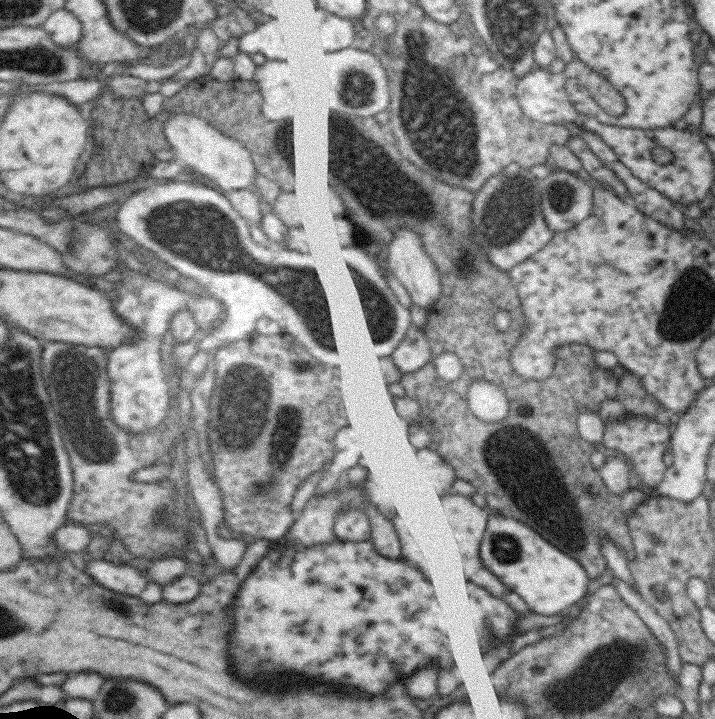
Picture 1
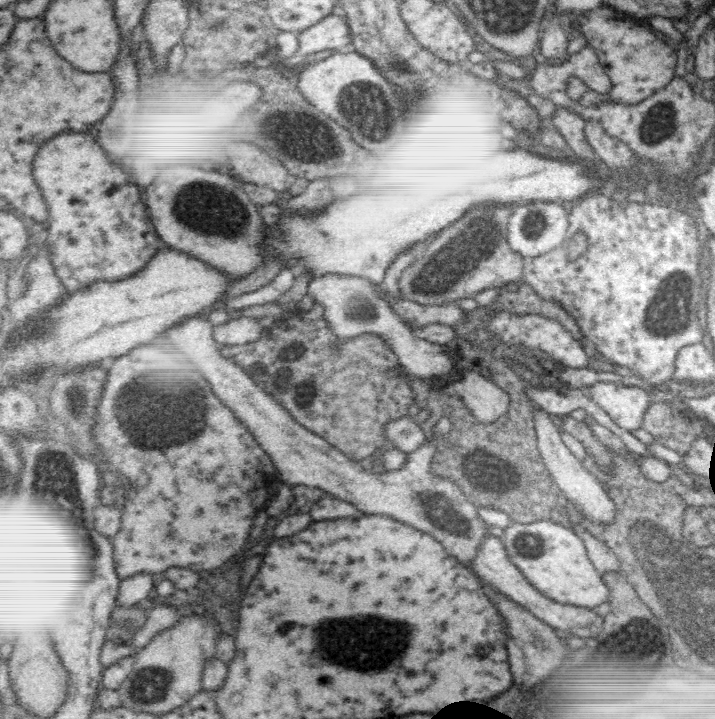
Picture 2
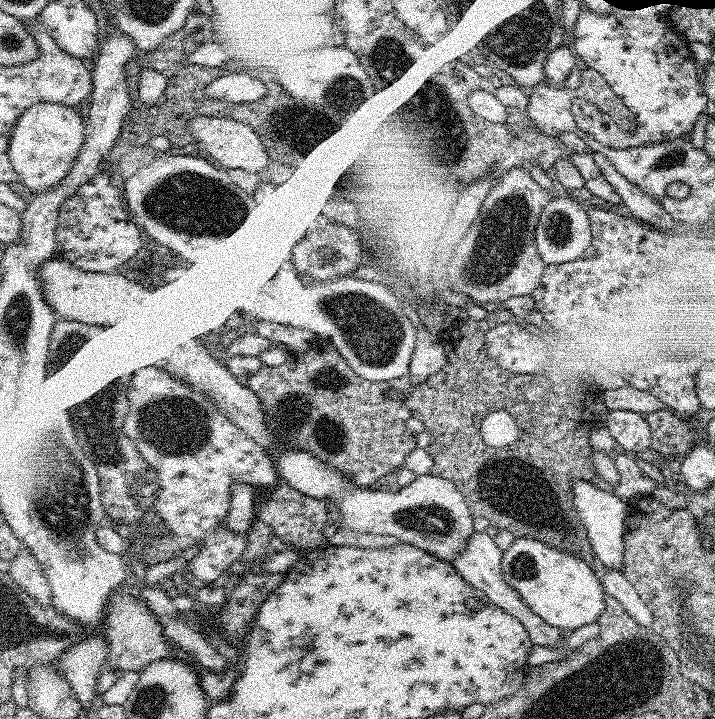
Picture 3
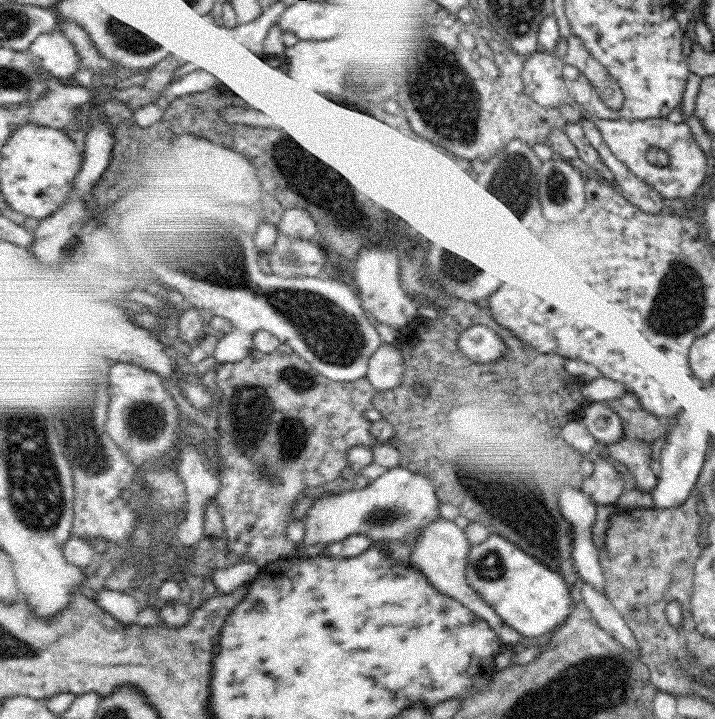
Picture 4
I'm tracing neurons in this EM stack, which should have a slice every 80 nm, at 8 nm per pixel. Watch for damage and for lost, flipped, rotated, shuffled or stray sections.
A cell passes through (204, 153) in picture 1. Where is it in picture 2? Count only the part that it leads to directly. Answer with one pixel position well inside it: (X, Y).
(253, 165)

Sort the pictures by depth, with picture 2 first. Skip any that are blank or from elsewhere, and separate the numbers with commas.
2, 3, 4, 1

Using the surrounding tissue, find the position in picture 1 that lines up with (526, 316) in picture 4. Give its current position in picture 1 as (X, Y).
(553, 295)

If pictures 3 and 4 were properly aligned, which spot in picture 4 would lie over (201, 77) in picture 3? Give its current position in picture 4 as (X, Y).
(196, 104)

